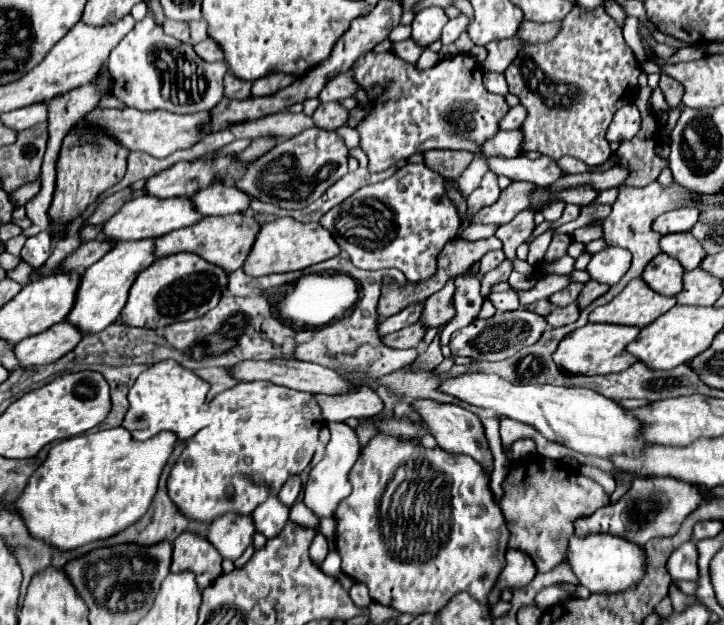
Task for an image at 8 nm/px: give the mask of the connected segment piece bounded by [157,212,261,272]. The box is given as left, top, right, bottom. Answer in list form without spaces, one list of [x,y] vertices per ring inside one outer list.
[[[251,212],[201,218],[201,222],[193,224],[193,226],[179,228],[179,230],[173,230],[173,232],[157,238],[157,256],[163,258],[163,256],[179,254],[179,252],[197,252],[197,256],[203,256],[207,262],[213,262],[213,264],[225,268],[227,272],[235,272],[247,260],[259,230],[261,230],[261,224],[257,220],[253,220]]]

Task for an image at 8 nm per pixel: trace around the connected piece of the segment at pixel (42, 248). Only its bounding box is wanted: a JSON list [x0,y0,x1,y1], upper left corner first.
[21,230,53,268]

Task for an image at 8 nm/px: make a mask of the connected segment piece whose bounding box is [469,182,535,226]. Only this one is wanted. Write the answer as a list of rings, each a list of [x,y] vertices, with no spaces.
[[[513,182],[509,188],[505,188],[499,196],[499,200],[491,206],[481,208],[477,214],[471,216],[471,224],[507,224],[511,222],[517,212],[529,206],[531,192],[535,190],[529,182]]]

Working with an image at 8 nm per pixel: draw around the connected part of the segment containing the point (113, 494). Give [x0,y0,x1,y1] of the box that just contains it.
[13,426,177,550]

